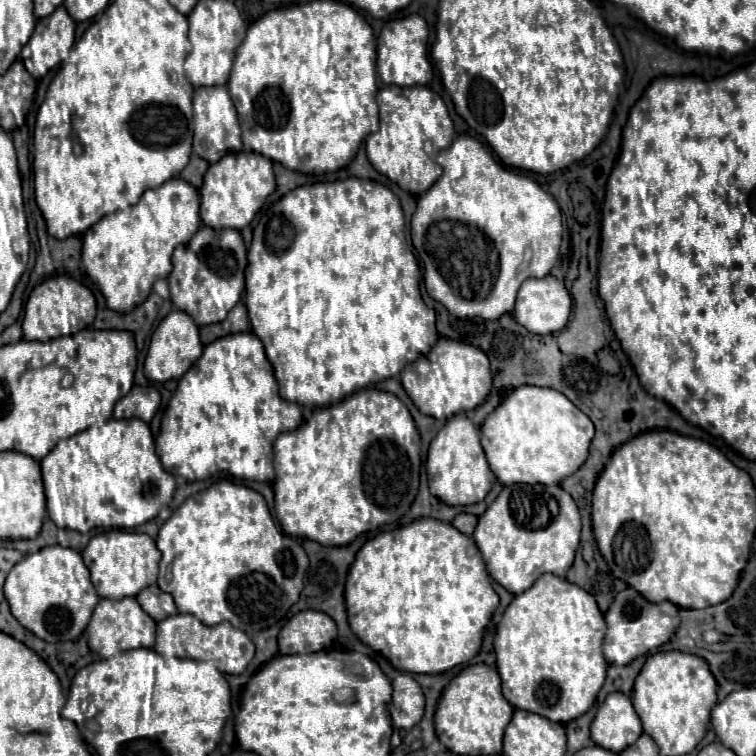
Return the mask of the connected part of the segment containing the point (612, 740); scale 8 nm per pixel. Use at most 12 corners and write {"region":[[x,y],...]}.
{"region":[[627,695],[599,705],[591,739],[621,753],[643,733]]}

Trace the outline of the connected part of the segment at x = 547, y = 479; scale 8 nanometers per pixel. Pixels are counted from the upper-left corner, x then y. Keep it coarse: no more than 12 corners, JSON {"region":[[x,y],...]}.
{"region":[[513,389],[481,425],[501,485],[561,483],[591,419],[563,393]]}

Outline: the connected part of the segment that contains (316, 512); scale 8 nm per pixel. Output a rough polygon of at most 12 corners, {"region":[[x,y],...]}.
{"region":[[361,389],[275,439],[287,535],[347,545],[399,521],[421,439]]}

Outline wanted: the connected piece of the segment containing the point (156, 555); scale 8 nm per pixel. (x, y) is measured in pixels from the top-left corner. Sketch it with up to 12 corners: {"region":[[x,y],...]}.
{"region":[[111,529],[81,555],[99,597],[135,597],[157,581],[161,551]]}

